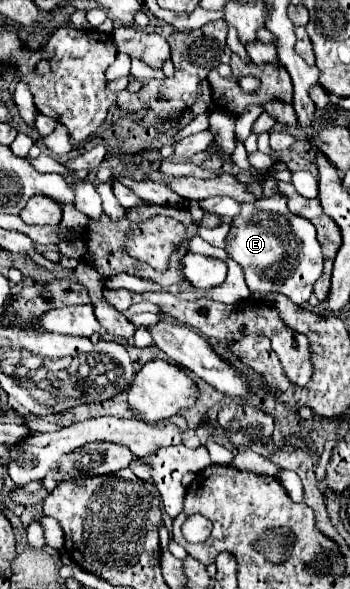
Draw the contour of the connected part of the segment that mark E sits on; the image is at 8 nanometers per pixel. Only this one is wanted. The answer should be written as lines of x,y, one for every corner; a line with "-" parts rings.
283,194
261,198
257,204
241,204
241,214
233,218
231,238
227,238
227,254
245,270
251,290
283,292
295,304
305,304
313,292
313,284
323,274
323,252
315,236
315,226
287,208

